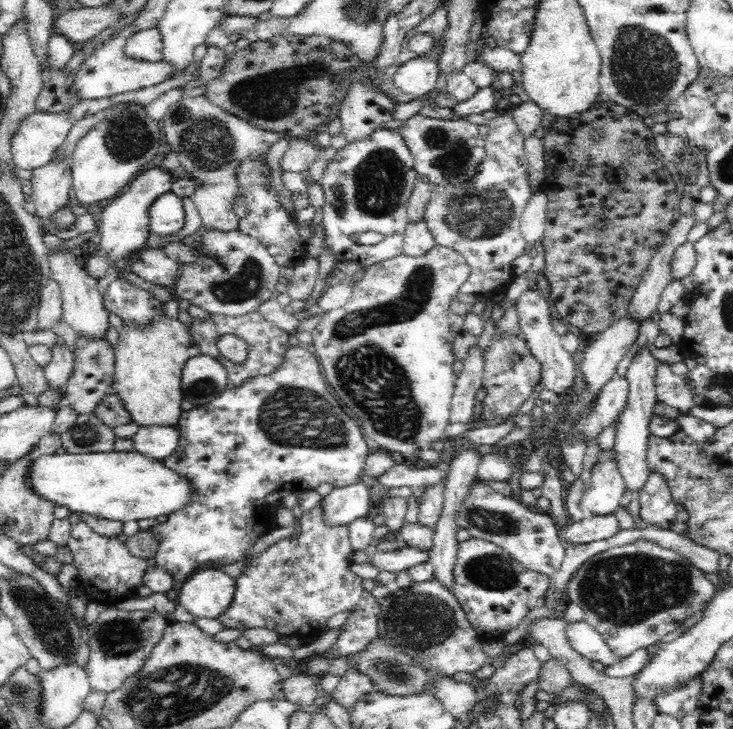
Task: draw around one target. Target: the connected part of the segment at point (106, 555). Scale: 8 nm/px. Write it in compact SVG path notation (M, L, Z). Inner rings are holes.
M70 511L68 515L71 523L71 536L67 541L67 546L73 554L74 568L78 570L78 576L74 576L74 580L78 580L76 586L77 592L84 593L84 596L91 602L101 602L106 606L114 606L118 601L122 601L127 597L133 596L139 586L144 585L143 576L149 567L147 559L132 556L127 549L123 538L105 537L94 532L81 518Z

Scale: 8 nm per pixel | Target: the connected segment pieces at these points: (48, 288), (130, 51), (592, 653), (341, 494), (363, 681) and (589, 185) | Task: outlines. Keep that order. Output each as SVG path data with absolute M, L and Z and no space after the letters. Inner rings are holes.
M50 279L42 288L38 302L38 327L34 330L51 330L62 320L62 289L56 279Z
M158 27L136 32L126 40L124 55L132 59L158 62L163 57L162 33Z
M582 620L568 623L565 631L571 647L586 659L600 661L605 667L612 666L618 662L616 655L608 648L602 635L587 622Z
M362 482L335 488L322 498L322 513L328 527L349 525L357 518L366 517L370 506L370 488Z
M352 665L339 678L340 683L330 698L334 698L338 705L346 709L354 709L358 700L377 691L376 685L372 683L372 680L368 679L368 676L358 673L356 667L352 667Z
M598 101L594 106L588 108L574 118L555 118L554 124L547 132L544 132L541 141L544 146L546 184L555 188L544 188L542 192L548 196L548 213L546 214L545 232L542 244L545 249L546 266L542 270L541 278L545 278L549 286L552 286L551 299L556 300L553 308L556 308L558 318L565 325L576 327L583 335L593 335L603 332L606 328L616 324L627 316L628 306L638 284L641 283L643 274L650 266L650 260L656 256L656 252L662 248L672 224L680 218L679 211L681 199L676 191L673 177L664 168L661 154L654 145L656 135L644 123L643 116L630 108L616 104L612 101Z

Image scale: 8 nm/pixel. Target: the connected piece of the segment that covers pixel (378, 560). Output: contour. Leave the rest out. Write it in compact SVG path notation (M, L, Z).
M406 545L404 548L392 552L376 551L369 555L370 565L376 565L380 571L404 572L410 566L426 562L430 556L428 549L416 549Z

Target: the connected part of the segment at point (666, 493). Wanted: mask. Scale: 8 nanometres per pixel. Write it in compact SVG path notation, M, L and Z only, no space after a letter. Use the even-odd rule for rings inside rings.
M650 473L644 486L637 492L637 496L640 503L638 516L644 522L666 530L672 528L674 524L678 525L676 503L663 474Z

